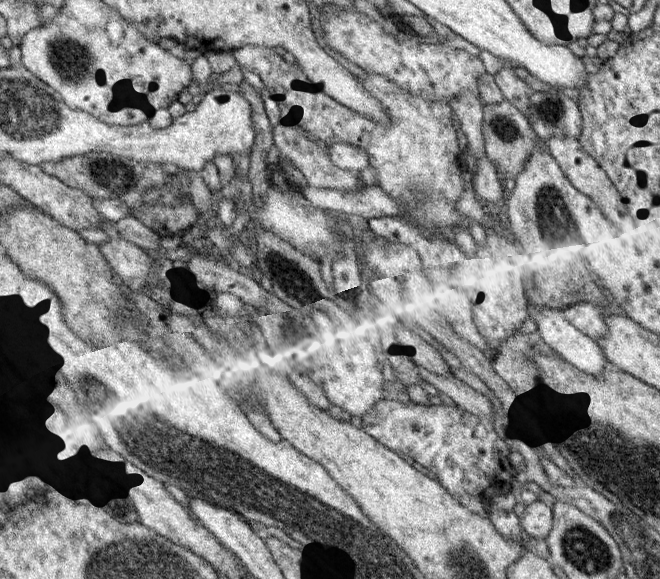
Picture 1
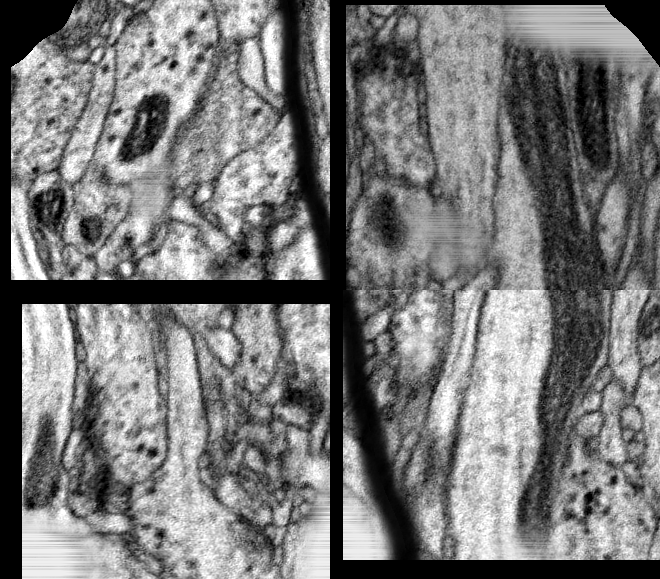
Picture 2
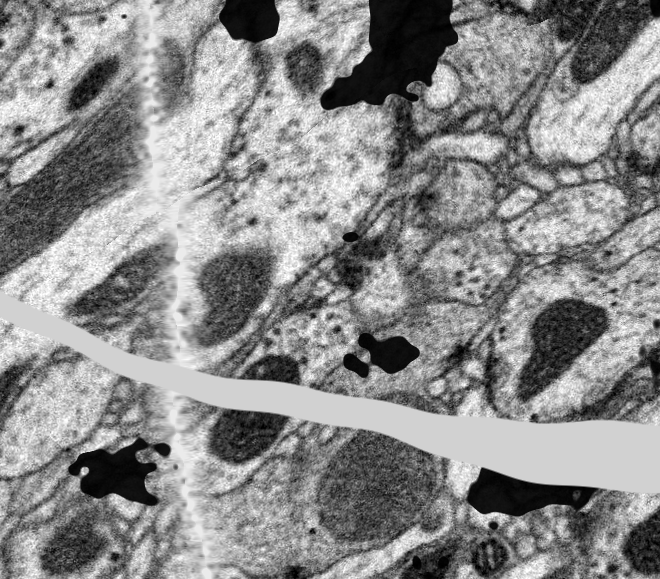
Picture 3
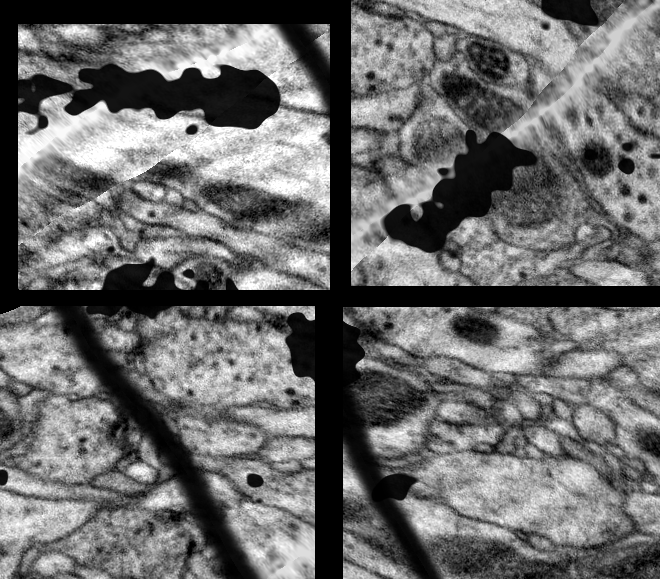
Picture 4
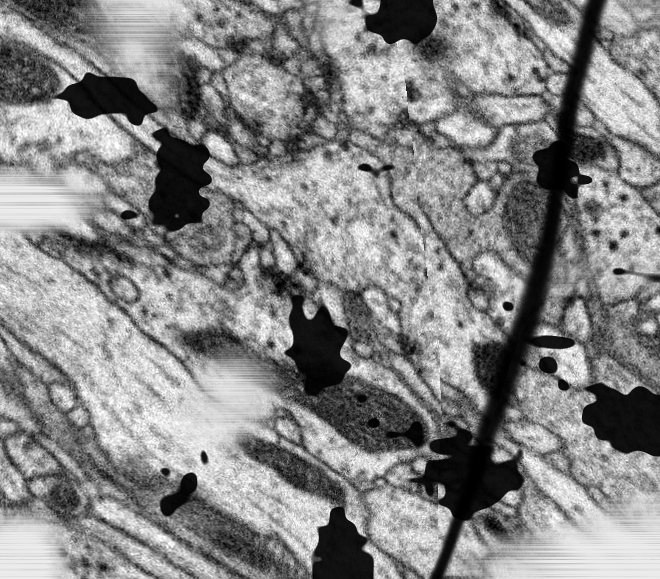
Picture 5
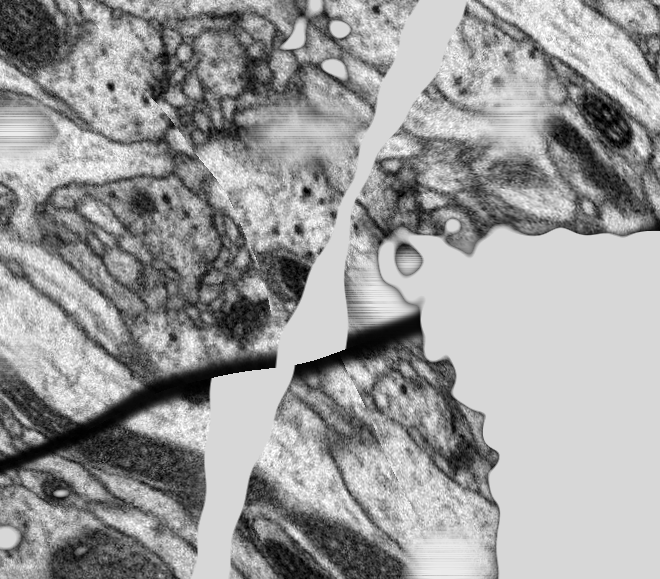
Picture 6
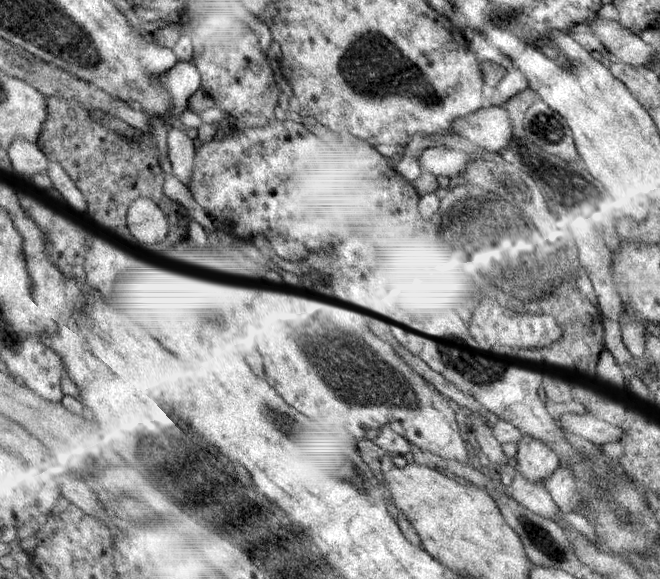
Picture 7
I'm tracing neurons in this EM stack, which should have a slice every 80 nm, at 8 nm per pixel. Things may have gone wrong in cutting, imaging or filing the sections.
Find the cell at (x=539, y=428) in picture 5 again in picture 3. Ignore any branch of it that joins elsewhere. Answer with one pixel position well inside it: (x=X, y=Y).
(x=138, y=560)

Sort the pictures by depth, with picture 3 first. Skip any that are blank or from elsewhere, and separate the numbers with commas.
3, 7, 5, 4, 6, 2, 1

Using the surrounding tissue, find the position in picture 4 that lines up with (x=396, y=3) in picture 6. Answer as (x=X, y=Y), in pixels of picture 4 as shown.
(x=231, y=342)

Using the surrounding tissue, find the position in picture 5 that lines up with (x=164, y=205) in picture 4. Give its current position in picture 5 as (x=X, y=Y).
(x=64, y=421)

